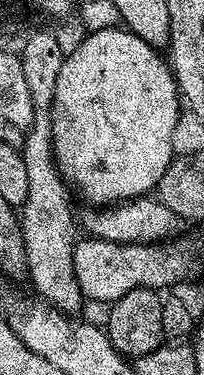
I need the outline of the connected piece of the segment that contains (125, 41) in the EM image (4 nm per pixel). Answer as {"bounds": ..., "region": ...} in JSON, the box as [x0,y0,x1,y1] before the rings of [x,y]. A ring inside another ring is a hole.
{"bounds":[52,28,182,208],"region":[[[113,28],[110,30],[94,30],[83,35],[85,38],[71,51],[64,55],[64,63],[58,72],[57,83],[54,86],[52,100],[52,157],[55,159],[57,169],[60,171],[65,183],[76,185],[76,190],[82,197],[96,208],[111,206],[118,202],[131,202],[132,199],[147,195],[155,191],[162,172],[172,163],[174,149],[172,150],[172,137],[176,134],[176,125],[180,122],[182,99],[180,91],[176,89],[176,78],[172,74],[172,67],[166,61],[165,55],[159,49],[144,40],[131,34],[126,28]]]}

